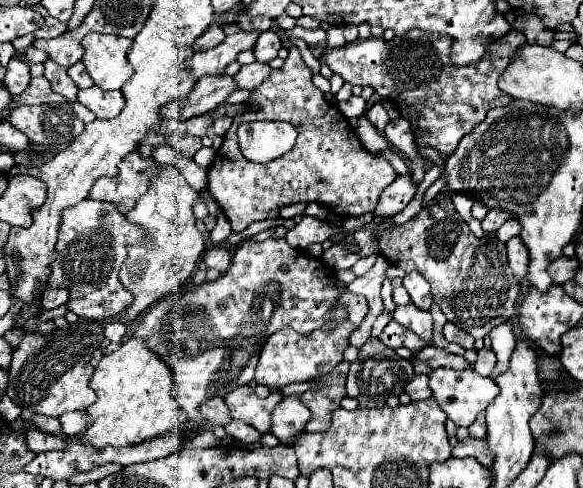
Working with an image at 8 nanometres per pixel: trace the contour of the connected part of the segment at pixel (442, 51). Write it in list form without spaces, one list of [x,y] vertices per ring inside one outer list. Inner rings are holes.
[[[413,29],[407,35],[393,37],[391,41],[369,37],[337,49],[323,45],[319,59],[333,73],[341,75],[343,81],[353,85],[371,85],[379,97],[393,101],[399,107],[401,117],[415,121],[411,123],[415,141],[419,145],[435,147],[441,157],[447,159],[459,145],[459,139],[471,133],[471,127],[479,125],[489,109],[505,107],[513,101],[497,87],[497,79],[525,43],[525,35],[511,29],[503,39],[489,43],[479,63],[473,63],[471,67],[451,67],[447,59],[451,39],[447,39],[447,35],[431,35]]]

